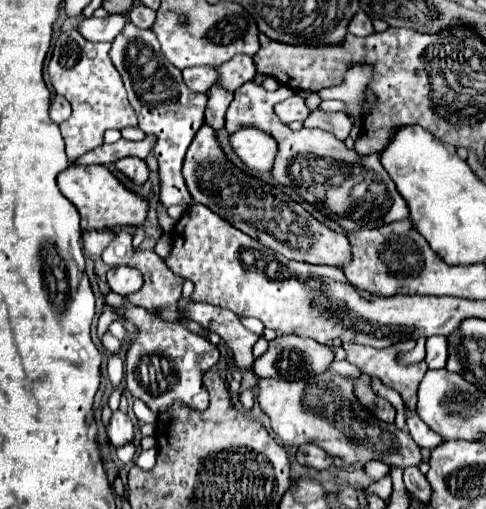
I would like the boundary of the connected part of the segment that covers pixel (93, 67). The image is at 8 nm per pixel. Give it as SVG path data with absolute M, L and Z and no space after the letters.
M76 28L60 34L52 60L48 64L50 82L56 94L64 96L72 104L72 116L60 124L62 138L66 142L66 154L70 160L104 144L104 132L110 128L122 130L126 126L136 126L136 114L128 104L126 90L118 70L110 60L108 42L90 42Z

